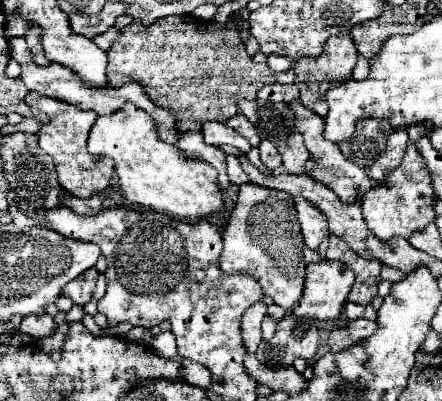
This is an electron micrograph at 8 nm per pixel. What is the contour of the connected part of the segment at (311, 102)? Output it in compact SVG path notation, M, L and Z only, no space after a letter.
M339 34L339 36L333 36L329 38L329 42L325 42L325 50L321 56L317 58L301 58L295 62L295 84L299 86L301 90L301 102L305 108L313 110L315 114L319 114L321 118L327 114L327 106L325 102L321 100L321 92L319 92L319 86L325 78L331 78L331 80L349 80L351 78L351 70L355 68L357 64L357 48L353 44L353 38L351 34Z

